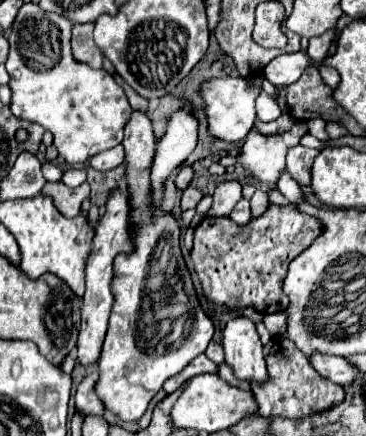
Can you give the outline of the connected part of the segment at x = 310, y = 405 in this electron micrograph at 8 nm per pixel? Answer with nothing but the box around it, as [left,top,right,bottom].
[251,336,345,420]

